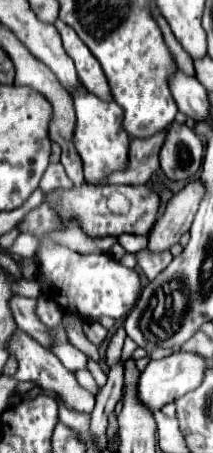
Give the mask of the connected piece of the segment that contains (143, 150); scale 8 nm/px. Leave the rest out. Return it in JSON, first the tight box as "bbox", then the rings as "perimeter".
{"bbox":[106,131,166,185],"perimeter":[[[166,131],[152,135],[150,139],[132,139],[128,163],[122,171],[114,171],[106,177],[106,185],[140,185],[146,183],[160,167],[158,153],[164,143]]]}

